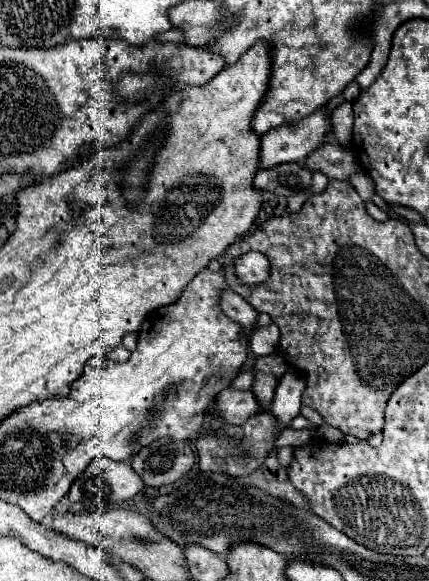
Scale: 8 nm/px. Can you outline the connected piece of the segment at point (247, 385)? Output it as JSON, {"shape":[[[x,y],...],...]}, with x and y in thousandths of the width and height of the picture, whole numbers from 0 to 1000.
{"shape":[[[562,637],[543,654],[538,654],[538,668],[548,671],[585,671],[594,654],[594,640],[590,637]]]}

